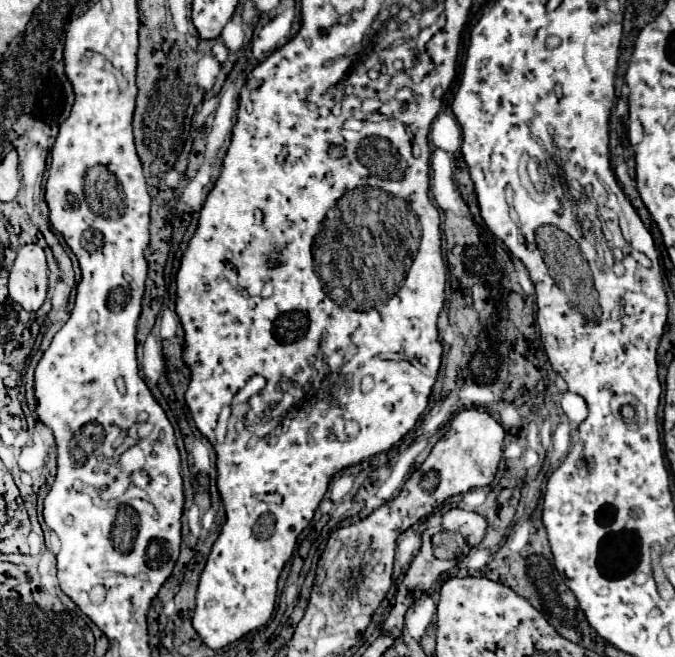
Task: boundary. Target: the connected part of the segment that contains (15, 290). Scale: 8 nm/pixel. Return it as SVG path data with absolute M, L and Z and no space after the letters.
M25 245L9 275L9 295L25 311L37 311L47 297L47 261L39 245Z

